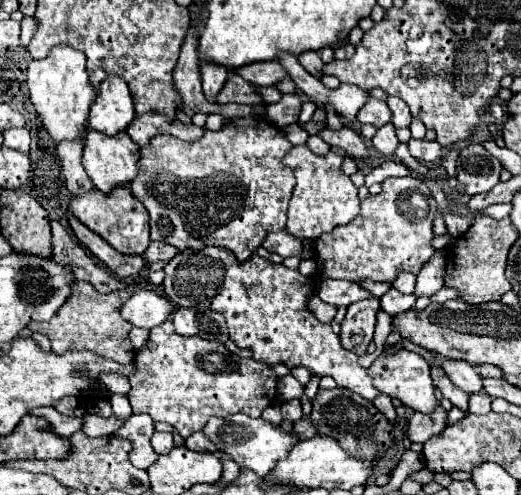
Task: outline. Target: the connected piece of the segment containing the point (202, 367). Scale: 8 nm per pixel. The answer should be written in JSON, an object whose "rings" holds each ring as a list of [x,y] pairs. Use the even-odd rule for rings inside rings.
{"rings":[[[161,326],[151,330],[151,336],[147,344],[137,352],[139,364],[137,372],[129,378],[131,390],[129,390],[129,402],[133,408],[133,414],[149,414],[153,422],[169,422],[175,426],[175,430],[187,438],[193,432],[201,430],[211,416],[231,416],[237,412],[243,412],[251,418],[259,418],[261,412],[275,400],[277,396],[277,374],[271,366],[257,362],[253,358],[241,358],[225,348],[225,344],[203,340],[199,336],[179,336],[175,330],[165,332]]]}

